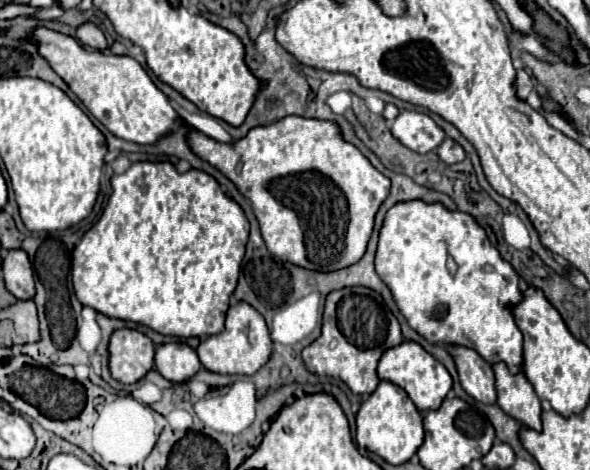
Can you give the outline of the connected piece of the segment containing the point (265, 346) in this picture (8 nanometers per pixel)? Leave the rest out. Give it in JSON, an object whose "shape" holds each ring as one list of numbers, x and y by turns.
{"shape":[[236,304,226,314,226,330,220,332,218,336,204,338,196,352,202,366,210,372,250,376,258,372,270,360,272,338,270,338,266,322,262,320,262,316,258,316,258,312,254,312,254,308,250,308,250,304]]}

